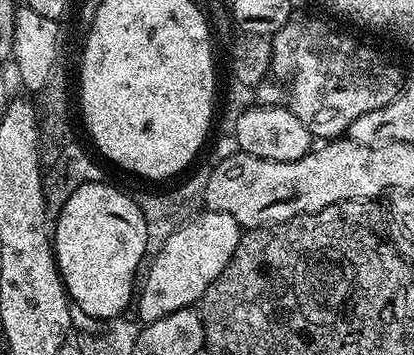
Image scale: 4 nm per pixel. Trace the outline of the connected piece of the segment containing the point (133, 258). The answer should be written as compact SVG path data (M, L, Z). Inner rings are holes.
M109 181L80 185L75 189L75 193L67 198L67 203L55 218L55 230L52 232L51 242L57 260L57 269L61 272L61 280L65 283L70 300L77 303L84 313L102 321L112 321L124 316L128 312L125 311L128 307L130 310L135 299L132 279L142 270L144 251L149 242L147 221L144 220L134 196L124 195L119 188L112 187Z

